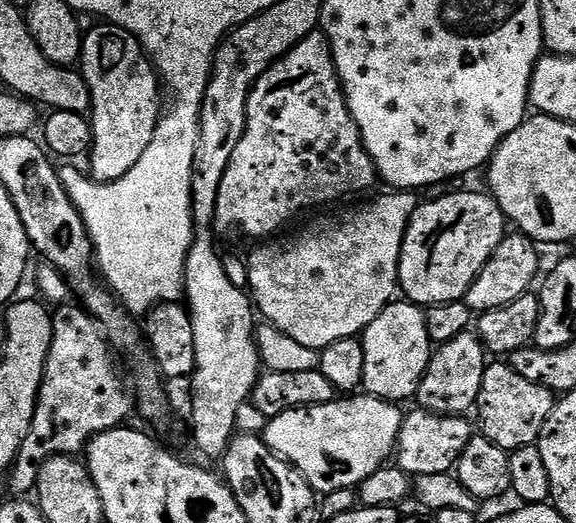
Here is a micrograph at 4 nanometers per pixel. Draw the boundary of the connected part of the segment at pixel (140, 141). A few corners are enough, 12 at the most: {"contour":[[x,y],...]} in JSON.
{"contour":[[129,31],[84,35],[90,175],[138,165],[162,83]]}

